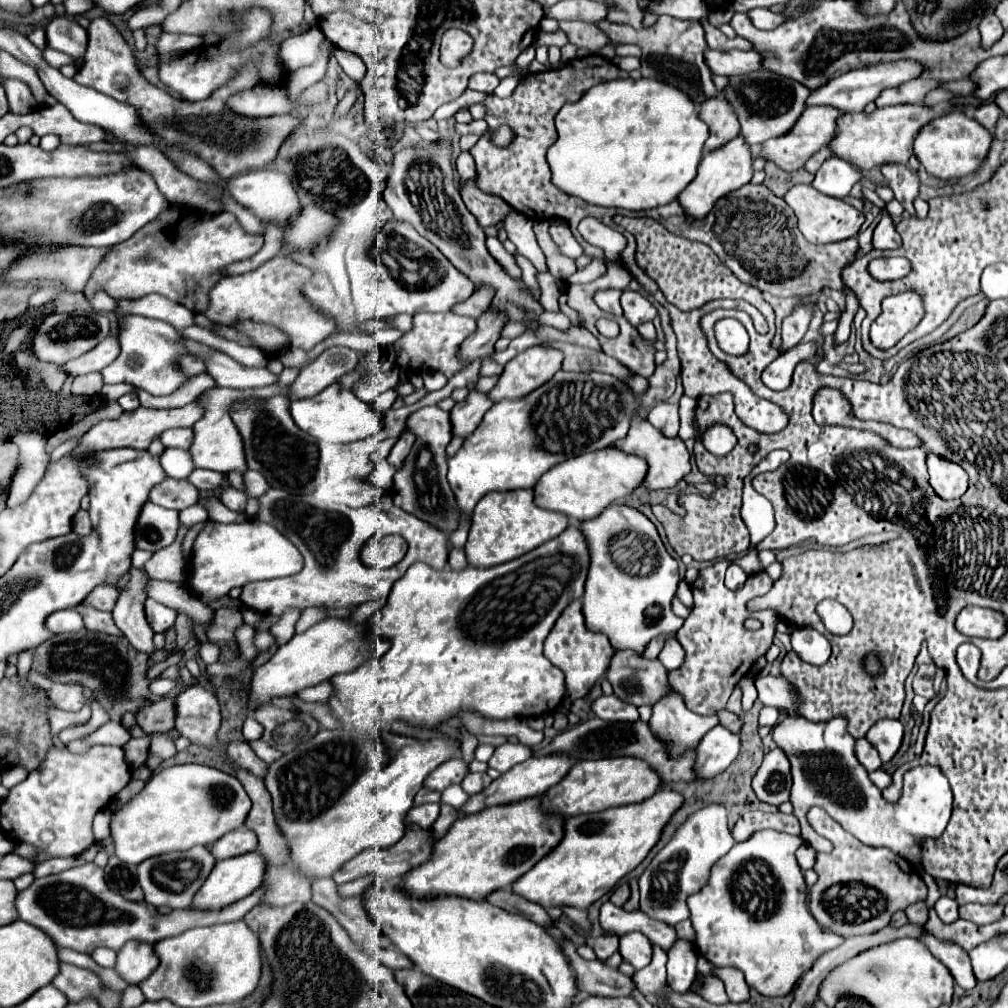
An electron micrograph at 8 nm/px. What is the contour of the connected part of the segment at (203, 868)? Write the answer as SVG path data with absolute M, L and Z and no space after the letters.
M193 846L191 850L161 854L161 856L153 856L153 858L143 860L137 866L137 878L139 878L139 884L145 892L145 902L149 902L153 906L187 908L191 904L191 898L195 896L195 892L207 880L215 862L217 860L213 858L213 854L205 846Z

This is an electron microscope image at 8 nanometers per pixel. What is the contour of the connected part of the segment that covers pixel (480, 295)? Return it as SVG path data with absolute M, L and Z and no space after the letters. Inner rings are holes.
M481 286L481 290L477 290L467 302L455 304L455 306L451 308L451 312L455 312L455 314L465 314L465 316L471 316L471 318L479 318L479 316L487 310L491 298L493 298L491 286Z

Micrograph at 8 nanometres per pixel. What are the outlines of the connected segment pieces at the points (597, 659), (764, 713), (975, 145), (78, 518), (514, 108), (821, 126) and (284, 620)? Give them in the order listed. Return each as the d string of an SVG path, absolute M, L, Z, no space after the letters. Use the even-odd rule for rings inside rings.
M573 600L571 606L567 606L563 610L563 614L557 618L555 626L551 628L547 640L545 640L545 656L551 664L559 666L565 672L565 682L567 682L567 698L569 700L577 700L587 696L589 688L597 682L597 678L605 672L605 668L609 666L609 660L613 656L613 648L611 642L607 642L609 638L605 634L599 632L591 632L585 626L585 618L581 612L581 600Z
M765 706L765 708L761 710L761 716L759 716L759 726L769 726L769 728L773 728L773 726L777 724L777 718L779 718L779 710Z
M953 110L941 118L931 120L915 138L915 156L923 164L923 168L941 180L951 178L963 178L979 168L979 164L985 160L989 146L991 146L991 134L973 118L965 116L959 110Z
M79 510L73 518L73 530L81 536L87 536L91 532L91 522L89 522L89 514L87 510Z
M593 54L593 56L587 56L587 58L571 60L569 64L565 64L559 70L547 70L547 72L537 72L533 76L525 76L509 98L489 96L483 102L487 106L485 120L489 124L489 130L495 132L499 126L509 126L511 132L513 132L511 144L505 146L505 148L499 148L489 140L491 136L485 134L469 150L475 158L475 164L477 164L477 186L483 192L501 196L509 206L527 214L533 220L543 220L543 218L549 218L549 216L565 218L571 226L573 236L583 246L585 254L591 256L591 258L603 258L603 252L599 248L587 244L581 238L581 234L577 232L577 224L585 216L593 216L593 218L601 220L603 224L609 224L611 208L587 206L587 202L559 192L551 184L551 172L549 172L549 164L545 160L545 152L557 138L553 118L559 112L559 108L567 102L579 100L583 96L583 92L589 90L591 86L605 82L605 80L621 78L623 74L627 74L627 72L619 70L611 60L607 60L599 54Z
M811 106L805 108L803 114L799 116L799 120L795 122L795 126L777 138L771 138L767 142L763 142L759 148L753 148L753 160L761 158L765 162L773 162L775 166L779 166L785 172L793 172L803 168L803 164L807 162L807 158L817 152L819 148L823 148L835 134L835 120L839 116L839 110L831 110L829 106Z
M289 608L283 616L277 618L277 622L273 622L273 624L279 624L279 626L275 626L275 634L279 638L279 644L285 644L295 634L295 622L299 620L299 616L301 616L301 610Z

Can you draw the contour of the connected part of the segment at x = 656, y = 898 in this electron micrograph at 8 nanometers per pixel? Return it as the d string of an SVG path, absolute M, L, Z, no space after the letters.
M709 804L691 814L679 826L671 842L651 860L651 864L641 874L639 878L641 912L645 912L651 918L663 920L671 926L689 918L689 910L685 904L687 894L699 890L707 882L709 868L717 862L717 858L725 856L733 844L735 840L731 838L725 806Z

